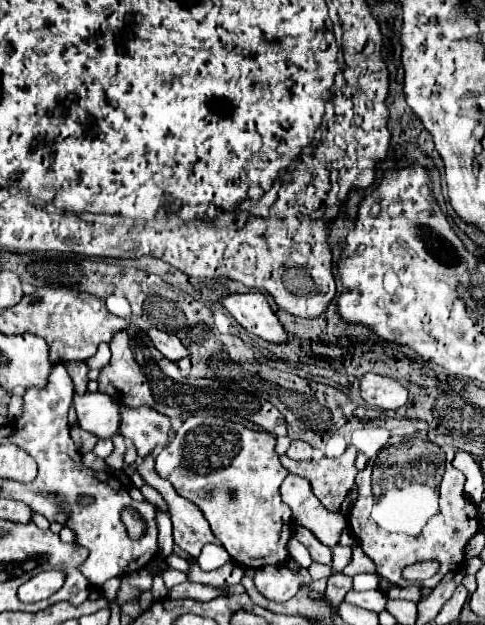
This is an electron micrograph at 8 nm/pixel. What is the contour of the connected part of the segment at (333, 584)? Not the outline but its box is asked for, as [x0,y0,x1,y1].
[327,575,351,603]

